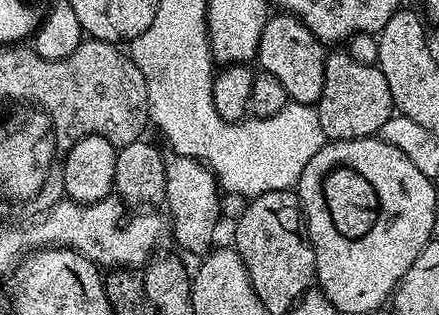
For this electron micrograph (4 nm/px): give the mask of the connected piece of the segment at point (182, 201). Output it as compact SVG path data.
M171 155L167 159L164 204L165 207L170 207L168 216L172 221L172 236L178 239L183 253L206 254L215 247L214 231L218 228L218 215L222 212L221 198L223 199L220 195L218 177L211 172L207 164L187 156Z

